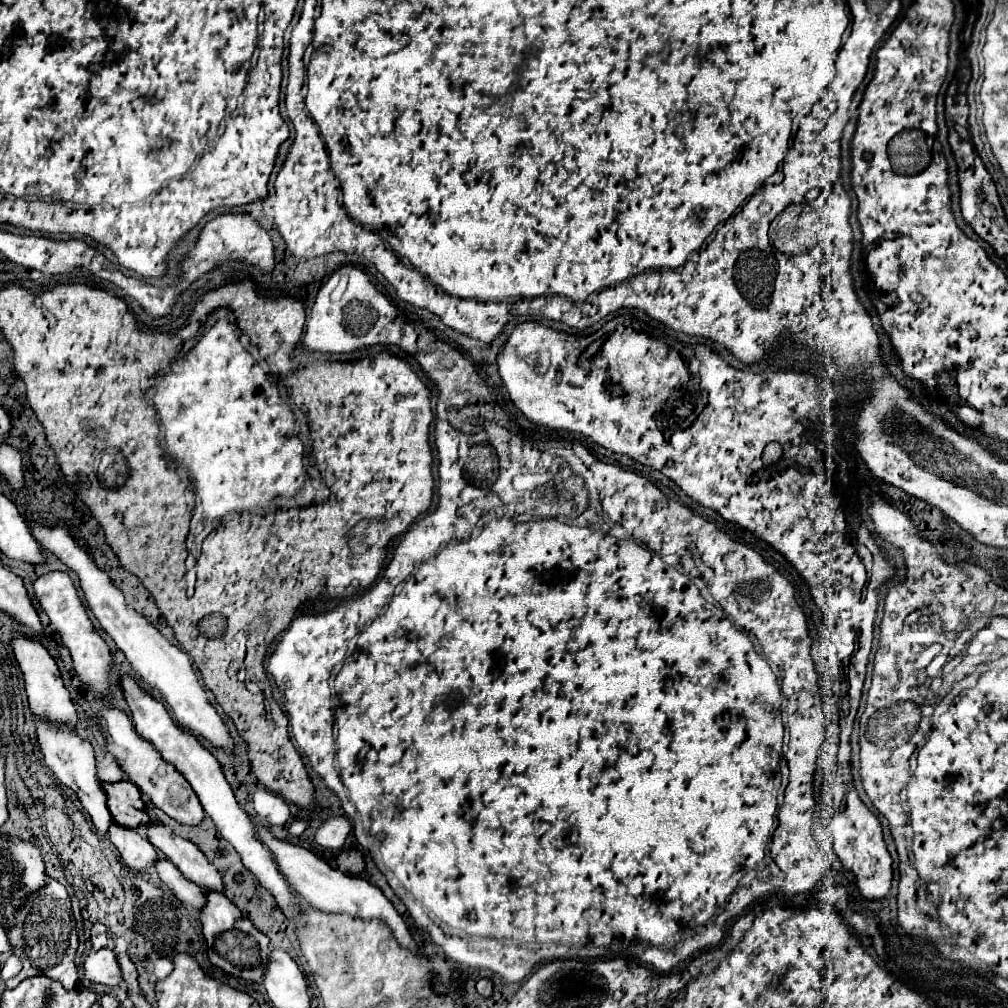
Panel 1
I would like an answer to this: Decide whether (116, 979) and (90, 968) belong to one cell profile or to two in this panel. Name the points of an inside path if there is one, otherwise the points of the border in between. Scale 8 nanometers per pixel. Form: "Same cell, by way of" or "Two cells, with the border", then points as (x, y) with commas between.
Same cell, by way of (102, 976)

